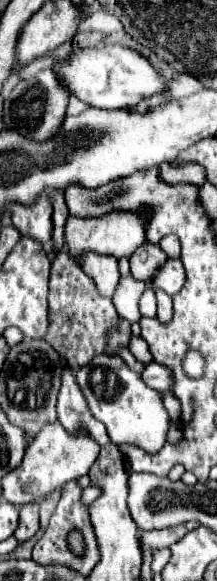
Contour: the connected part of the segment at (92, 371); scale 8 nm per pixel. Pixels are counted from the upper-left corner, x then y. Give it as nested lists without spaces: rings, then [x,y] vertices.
[[[98,355],[96,359],[92,359],[92,363],[82,367],[80,373],[76,373],[76,381],[86,397],[92,415],[106,425],[112,443],[128,443],[144,449],[150,455],[158,453],[164,447],[170,429],[170,417],[162,403],[162,395],[144,385],[142,375],[134,373],[120,357]]]

